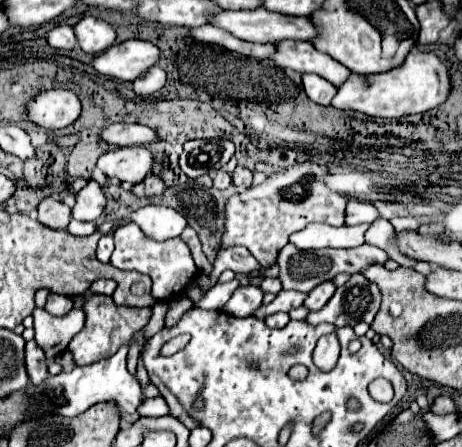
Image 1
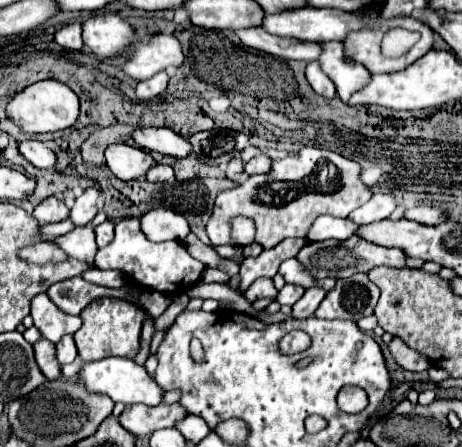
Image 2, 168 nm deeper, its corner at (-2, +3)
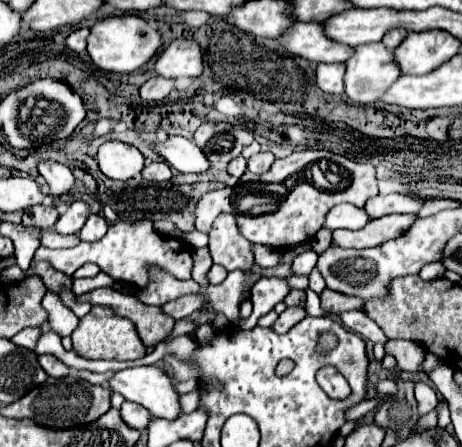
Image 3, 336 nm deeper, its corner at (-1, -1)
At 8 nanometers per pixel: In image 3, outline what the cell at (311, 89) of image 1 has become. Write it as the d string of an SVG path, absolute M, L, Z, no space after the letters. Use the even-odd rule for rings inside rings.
M337 63L337 65L317 65L317 87L325 93L333 93L333 95L341 95L343 93L343 73L345 73L345 65Z

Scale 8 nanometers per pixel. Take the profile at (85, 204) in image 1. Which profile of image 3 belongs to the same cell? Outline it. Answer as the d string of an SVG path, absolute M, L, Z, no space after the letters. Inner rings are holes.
M75 201L69 205L69 209L59 217L57 225L53 227L53 231L57 233L79 233L81 227L85 225L87 221L87 215L89 215L89 205L85 201Z

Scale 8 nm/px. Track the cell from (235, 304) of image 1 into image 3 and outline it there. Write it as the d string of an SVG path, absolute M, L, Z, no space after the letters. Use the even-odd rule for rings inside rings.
M263 277L253 285L251 289L251 301L253 301L253 313L249 319L234 321L235 329L253 329L257 321L269 313L283 297L289 293L289 285L285 279L279 277Z

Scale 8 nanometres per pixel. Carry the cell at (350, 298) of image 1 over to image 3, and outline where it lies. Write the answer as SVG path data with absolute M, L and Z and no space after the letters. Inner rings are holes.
M325 289L319 297L321 297L321 307L325 309L325 313L333 315L333 317L337 317L343 311L361 311L363 303L365 303L361 297L337 293L331 289Z

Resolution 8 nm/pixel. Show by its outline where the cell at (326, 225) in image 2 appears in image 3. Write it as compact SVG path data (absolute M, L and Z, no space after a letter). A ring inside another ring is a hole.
M337 205L325 215L323 227L329 231L335 229L361 229L367 223L365 209L359 209L355 205Z

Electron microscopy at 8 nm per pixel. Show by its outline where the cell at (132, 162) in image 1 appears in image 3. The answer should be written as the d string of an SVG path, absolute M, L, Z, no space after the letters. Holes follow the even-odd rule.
M109 141L105 145L99 147L97 153L97 163L99 169L115 181L127 181L133 179L135 175L139 175L145 167L145 157L141 155L141 151L133 145L127 143L119 143L119 141Z

